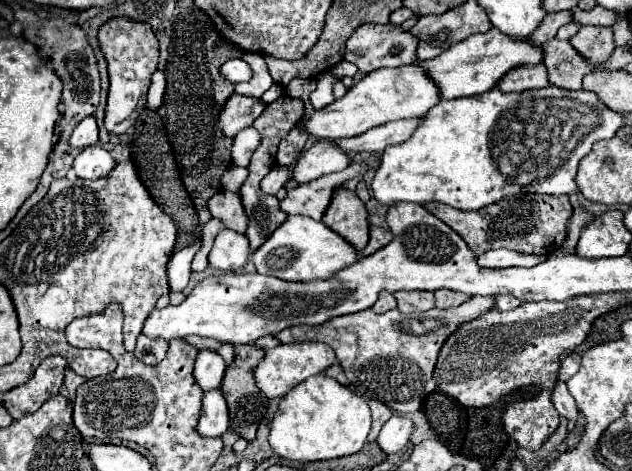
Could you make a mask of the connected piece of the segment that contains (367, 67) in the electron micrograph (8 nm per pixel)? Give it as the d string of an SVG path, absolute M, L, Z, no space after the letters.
M364 24L364 26L358 26L358 30L354 30L354 34L348 38L344 60L356 64L360 72L368 74L378 68L396 68L396 66L412 64L416 60L416 48L418 48L418 38L408 30L404 30L402 26Z

